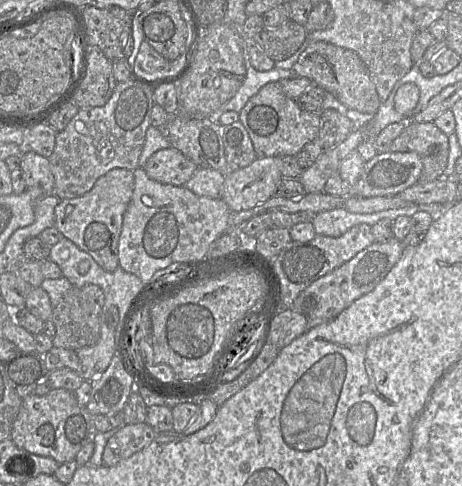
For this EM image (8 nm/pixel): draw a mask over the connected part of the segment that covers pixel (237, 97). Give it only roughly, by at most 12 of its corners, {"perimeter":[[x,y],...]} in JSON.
{"perimeter":[[247,61],[246,76],[235,95],[219,109],[240,113],[248,100],[266,84],[293,76],[276,66],[260,72]]}

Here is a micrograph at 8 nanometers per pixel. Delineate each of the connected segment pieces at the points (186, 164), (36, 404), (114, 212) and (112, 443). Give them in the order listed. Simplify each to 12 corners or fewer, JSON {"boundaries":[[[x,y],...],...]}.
{"boundaries":[[[179,150],[155,152],[143,169],[159,183],[184,186],[198,167]],[[74,392],[22,400],[10,439],[63,464],[93,442]],[[115,168],[61,200],[55,225],[105,271],[119,267],[134,173]],[[146,423],[123,425],[106,443],[103,466],[146,448],[157,433]]]}

